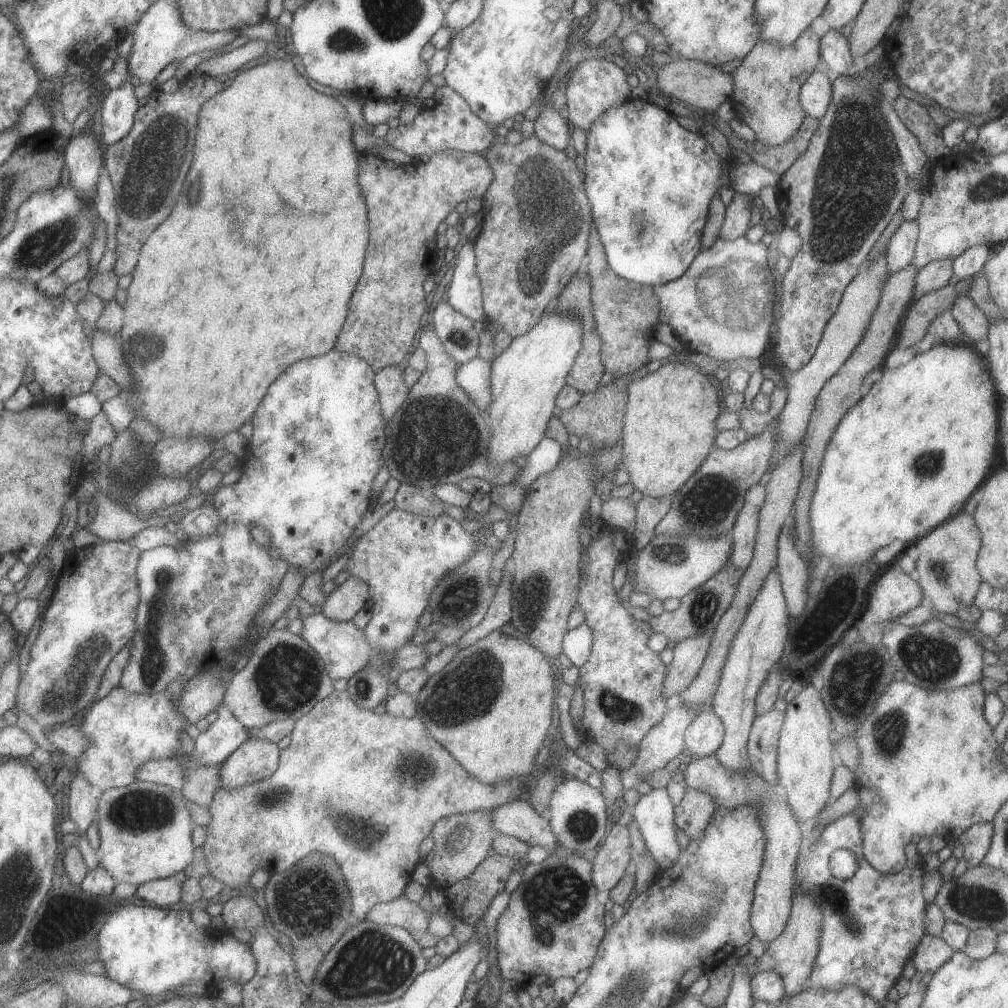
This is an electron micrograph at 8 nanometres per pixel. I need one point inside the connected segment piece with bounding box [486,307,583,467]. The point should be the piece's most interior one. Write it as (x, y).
(527, 376)

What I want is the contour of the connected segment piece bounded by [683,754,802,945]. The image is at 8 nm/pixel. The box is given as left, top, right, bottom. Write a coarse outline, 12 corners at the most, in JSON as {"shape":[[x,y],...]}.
{"shape":[[694,757],[688,787],[726,809],[759,808],[767,836],[751,925],[768,945],[785,929],[802,842],[787,794],[752,770]]}

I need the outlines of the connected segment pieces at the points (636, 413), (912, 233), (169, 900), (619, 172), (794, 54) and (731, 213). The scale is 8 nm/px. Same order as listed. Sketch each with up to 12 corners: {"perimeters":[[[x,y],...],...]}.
{"perimeters":[[[680,359],[632,378],[623,459],[666,497],[710,454],[708,374]],[[904,221],[886,250],[889,274],[911,264],[919,224]],[[187,872],[150,881],[137,895],[166,909],[183,900]],[[648,99],[584,170],[609,267],[655,286],[702,250],[720,158]],[[808,27],[758,41],[731,72],[733,106],[778,146],[806,116],[799,94],[820,62]],[[736,193],[725,208],[719,236],[744,237],[750,226],[752,200]]]}

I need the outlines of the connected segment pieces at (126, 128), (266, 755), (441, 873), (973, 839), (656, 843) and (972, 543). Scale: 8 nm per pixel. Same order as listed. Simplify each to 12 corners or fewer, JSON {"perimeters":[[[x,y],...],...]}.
{"perimeters":[[[129,83],[110,90],[102,111],[103,142],[123,141],[140,106]],[[254,737],[221,765],[223,786],[273,777],[283,749]],[[492,811],[440,820],[430,869],[445,891],[493,855]],[[976,823],[959,836],[968,868],[984,864],[993,823]],[[653,788],[632,815],[661,873],[681,853],[675,805]],[[960,509],[914,544],[941,615],[972,605],[982,537]]]}

